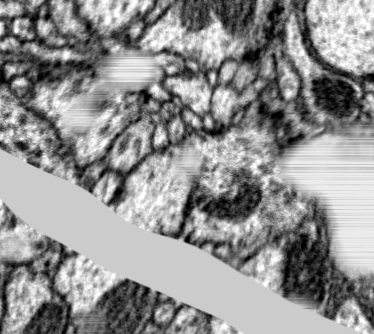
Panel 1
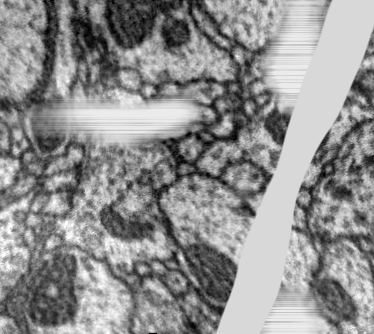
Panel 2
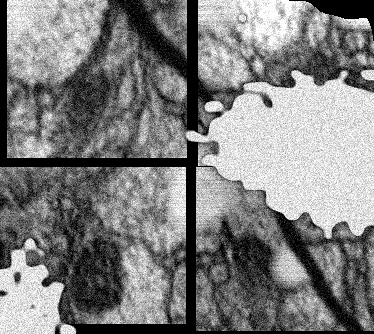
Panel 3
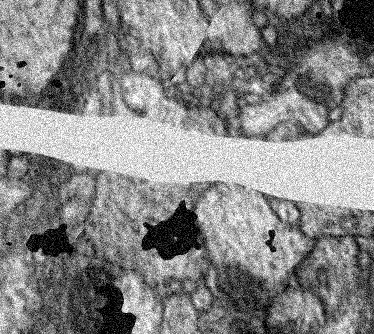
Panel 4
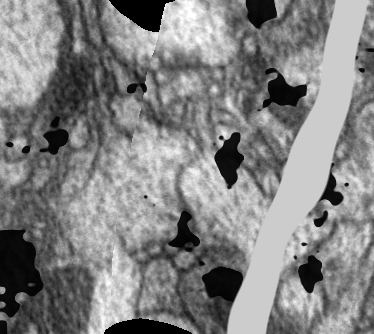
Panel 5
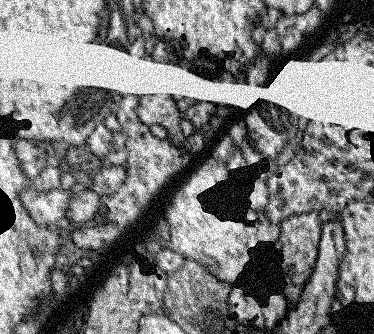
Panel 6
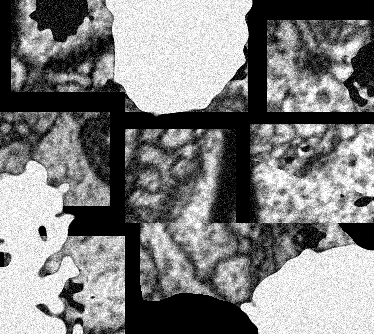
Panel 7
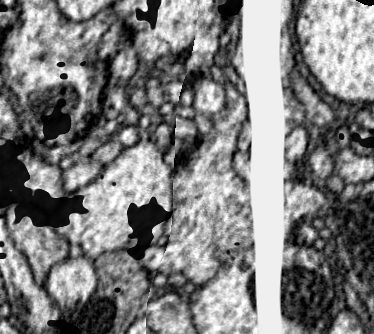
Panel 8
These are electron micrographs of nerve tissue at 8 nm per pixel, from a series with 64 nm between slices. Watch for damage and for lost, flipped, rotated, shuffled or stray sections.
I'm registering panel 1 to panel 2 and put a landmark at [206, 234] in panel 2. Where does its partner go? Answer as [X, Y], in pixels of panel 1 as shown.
[150, 222]

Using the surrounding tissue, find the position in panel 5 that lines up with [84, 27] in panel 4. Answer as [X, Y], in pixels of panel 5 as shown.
[70, 48]

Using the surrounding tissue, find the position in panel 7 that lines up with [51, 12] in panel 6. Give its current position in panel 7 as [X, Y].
[92, 276]

